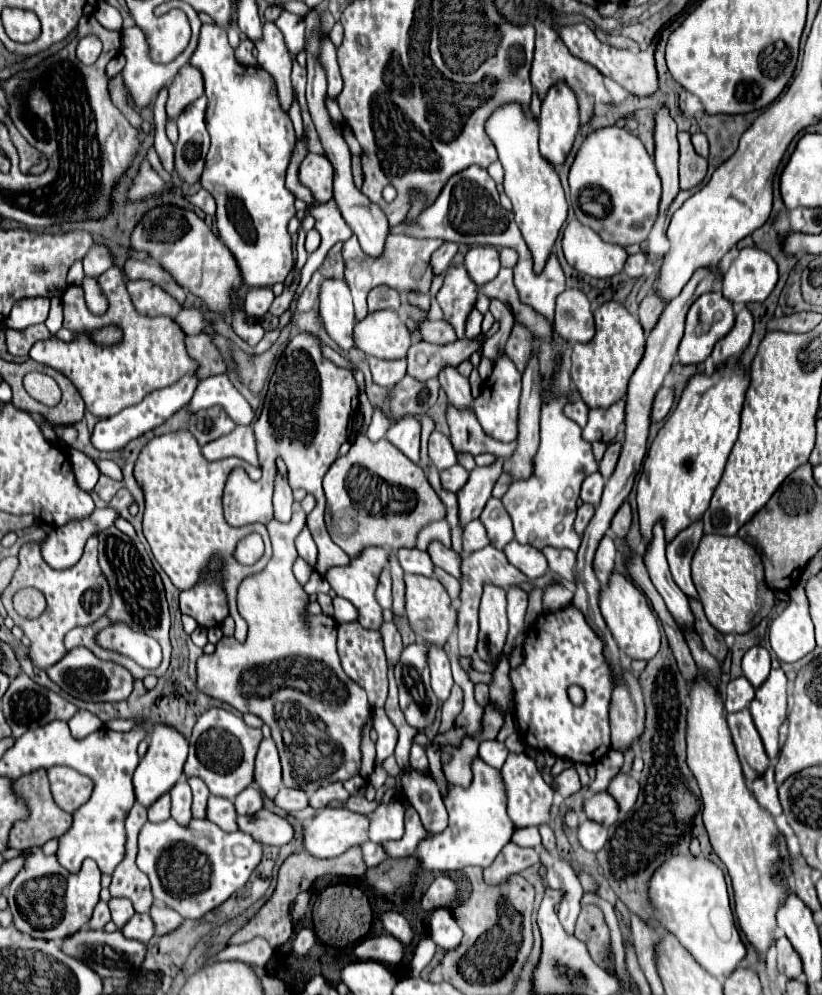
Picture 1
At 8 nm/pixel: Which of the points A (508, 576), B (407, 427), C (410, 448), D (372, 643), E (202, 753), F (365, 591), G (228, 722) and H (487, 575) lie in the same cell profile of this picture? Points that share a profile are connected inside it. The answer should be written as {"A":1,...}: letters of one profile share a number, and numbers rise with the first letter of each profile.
{"A":1,"B":2,"C":2,"D":3,"E":4,"F":5,"G":4,"H":1}

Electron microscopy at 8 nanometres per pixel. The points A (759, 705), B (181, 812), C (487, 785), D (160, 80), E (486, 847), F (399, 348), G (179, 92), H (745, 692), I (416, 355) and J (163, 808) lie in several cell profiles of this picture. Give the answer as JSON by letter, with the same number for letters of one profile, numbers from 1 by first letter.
{"A":1,"B":2,"C":3,"D":4,"E":3,"F":5,"G":6,"H":7,"I":8,"J":9}

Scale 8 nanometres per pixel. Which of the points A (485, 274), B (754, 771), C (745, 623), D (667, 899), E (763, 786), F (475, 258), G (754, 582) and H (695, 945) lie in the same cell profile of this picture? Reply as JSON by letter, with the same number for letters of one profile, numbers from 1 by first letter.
{"A":1,"B":2,"C":3,"D":4,"E":5,"F":1,"G":3,"H":4}

